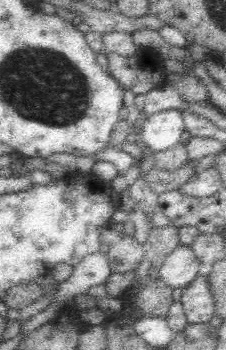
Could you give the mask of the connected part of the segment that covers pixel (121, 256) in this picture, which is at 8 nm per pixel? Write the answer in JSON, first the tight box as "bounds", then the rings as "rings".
{"bounds":[106,236,144,273],"rings":[[[123,236],[108,247],[106,253],[112,273],[127,273],[137,269],[144,257],[144,247],[135,237]]]}

